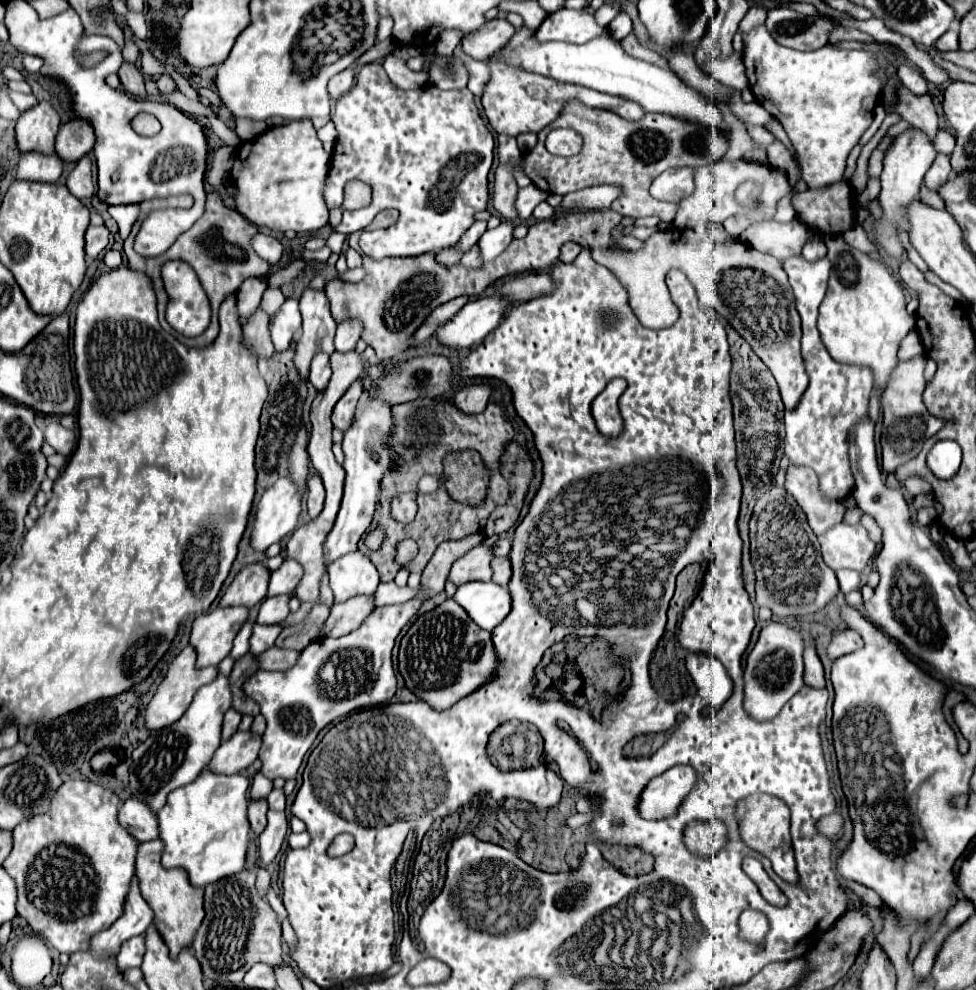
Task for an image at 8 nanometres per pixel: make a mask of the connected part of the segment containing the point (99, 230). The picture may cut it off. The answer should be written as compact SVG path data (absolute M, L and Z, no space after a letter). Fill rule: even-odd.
M89 225L87 233L85 233L85 251L89 259L97 259L97 255L107 247L107 239L109 239L109 231L105 225L101 227L93 227Z

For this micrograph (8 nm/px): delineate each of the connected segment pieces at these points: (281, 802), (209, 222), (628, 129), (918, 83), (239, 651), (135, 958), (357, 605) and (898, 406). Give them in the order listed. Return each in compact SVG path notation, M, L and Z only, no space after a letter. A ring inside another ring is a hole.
M273 789L267 797L267 803L271 809L285 809L285 791L283 789Z
M211 191L211 193L207 195L207 209L205 209L203 217L197 219L197 223L195 223L189 231L181 233L179 239L177 239L163 255L159 255L159 257L143 257L143 255L135 253L135 249L133 249L133 239L135 239L137 231L139 231L143 219L145 219L151 211L155 211L155 209L159 209L159 207L161 207L161 199L145 201L145 203L141 205L141 215L139 215L137 223L133 225L131 235L125 239L125 255L127 255L127 261L129 261L129 269L147 275L147 277L151 279L151 283L153 283L153 289L155 289L155 277L159 275L159 269L161 269L161 265L163 265L165 261L169 261L169 259L187 261L187 263L195 269L195 273L197 273L197 277L199 277L199 281L201 281L201 285L203 285L203 289L205 289L205 293L207 293L207 297L209 297L209 303L211 303L211 323L209 323L209 327L205 329L205 333L199 335L199 337L189 339L189 337L183 337L183 335L177 335L177 339L179 339L183 345L187 345L187 347L207 347L207 345L211 345L211 343L215 341L215 337L217 337L217 333L219 333L217 309L219 309L221 301L223 301L225 297L233 295L245 279L249 279L249 277L267 277L267 273L269 273L267 261L263 261L261 257L257 257L257 253L255 253L253 245L251 245L251 241L253 241L253 237L257 235L259 229L257 229L251 221L247 221L239 211L225 207L221 195L219 195L217 191Z
M579 103L567 105L567 109L555 119L551 125L547 125L539 133L537 145L525 153L517 165L499 165L495 171L495 189L493 189L493 205L495 209L505 217L515 221L517 209L517 183L515 183L515 171L521 169L533 185L547 193L565 195L571 191L579 191L583 187L591 185L619 185L621 195L619 201L625 205L629 217L647 217L647 215L659 215L665 222L672 222L677 213L678 204L660 204L649 197L647 189L653 180L663 170L671 167L703 167L709 163L715 163L723 159L723 155L729 149L729 137L723 131L711 131L703 125L685 121L681 117L671 117L665 113L647 113L639 121L627 121L611 111L605 109L591 109ZM557 127L569 127L583 135L583 149L575 157L559 157L551 155L545 149L545 137L549 131Z
M903 63L903 65L899 65L897 67L897 77L899 77L899 81L911 91L911 93L915 93L915 95L925 95L927 93L927 81L925 81L925 77L919 73L919 69L915 69L915 67L911 67L911 65L907 65L907 63Z
M251 611L247 623L241 627L239 635L237 635L235 641L233 641L233 649L231 649L233 659L239 659L241 655L245 655L245 653L249 651L249 637L251 637L251 629L253 629L255 621L257 621L257 611Z
M137 935L121 945L121 951L117 955L117 969L121 973L125 973L131 967L139 967L143 963L143 955L145 955L143 939L145 939L143 935Z
M357 595L345 603L335 603L331 615L325 621L321 635L323 637L341 637L357 629L375 609L375 595Z
M919 355L919 357L913 357L905 363L899 363L889 379L889 385L885 387L883 391L883 435L881 435L881 447L883 447L883 469L887 473L893 473L899 465L907 463L909 459L913 459L925 439L933 437L943 425L945 425L945 419L941 417L933 417L921 395L923 395L923 389L925 389L925 377L923 377L923 371L925 371L925 357Z

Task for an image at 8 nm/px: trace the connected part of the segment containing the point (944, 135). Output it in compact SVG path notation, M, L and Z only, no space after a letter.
M939 129L939 133L937 133L937 151L941 151L941 153L945 153L947 157L951 157L953 155L953 147L955 147L955 139L953 139L953 135L949 133L949 131L943 131L943 129Z

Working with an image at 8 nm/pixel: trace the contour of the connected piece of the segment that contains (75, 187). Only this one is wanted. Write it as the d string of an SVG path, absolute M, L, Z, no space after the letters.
M83 155L75 169L67 177L67 187L77 199L87 199L93 197L95 187L93 187L93 177L91 177L91 155Z

